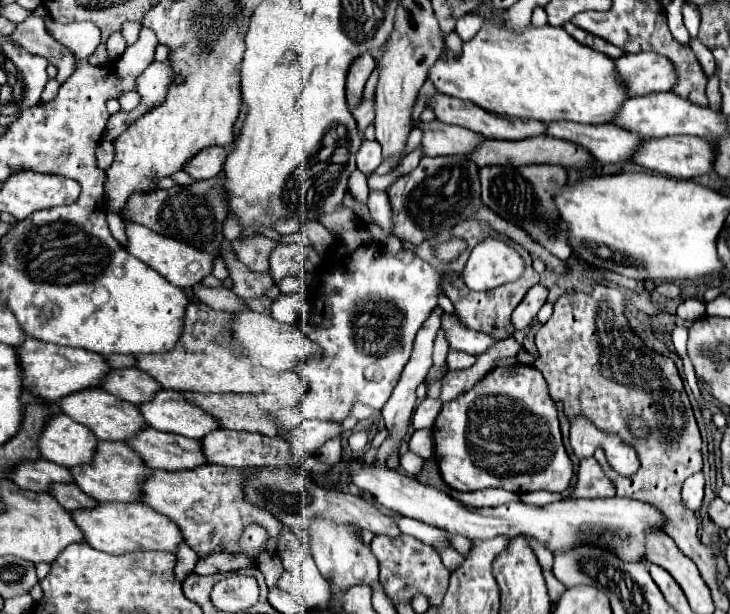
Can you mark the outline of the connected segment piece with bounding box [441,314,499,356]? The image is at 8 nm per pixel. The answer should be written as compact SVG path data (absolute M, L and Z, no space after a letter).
M443 314L441 324L443 324L443 330L447 334L449 346L455 348L455 350L463 350L463 352L479 356L499 342L499 340L491 338L491 334L483 334L483 332L477 332L477 330L467 330L451 314Z

